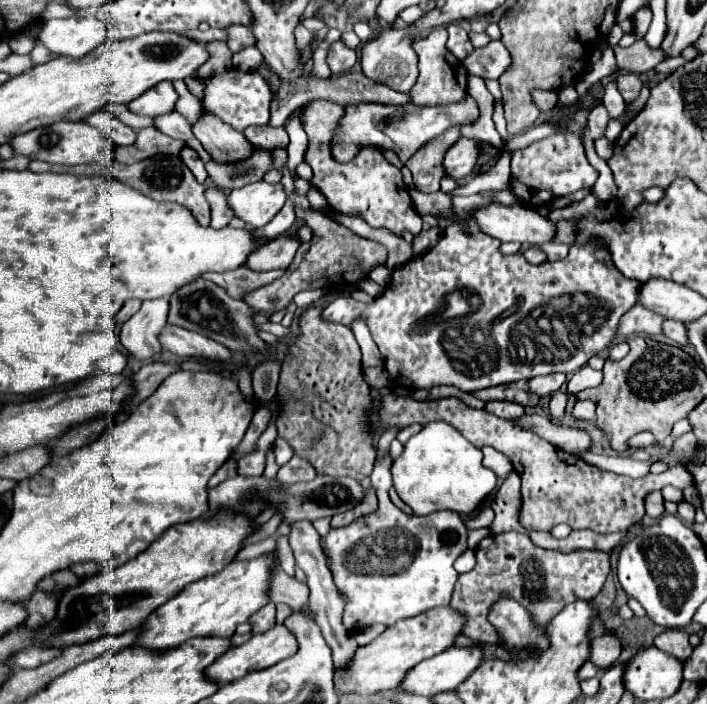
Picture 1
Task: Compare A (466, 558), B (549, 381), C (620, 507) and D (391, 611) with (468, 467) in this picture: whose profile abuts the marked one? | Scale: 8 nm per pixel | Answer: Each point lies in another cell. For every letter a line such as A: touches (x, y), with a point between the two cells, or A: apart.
A: apart
B: apart
C: touches (457, 430)
D: touches (437, 511)

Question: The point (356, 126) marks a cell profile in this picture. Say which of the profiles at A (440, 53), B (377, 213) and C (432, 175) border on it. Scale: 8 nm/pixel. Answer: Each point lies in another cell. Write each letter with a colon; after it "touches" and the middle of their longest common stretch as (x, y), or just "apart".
A: touches (437, 104)
B: touches (358, 146)
C: touches (431, 142)

